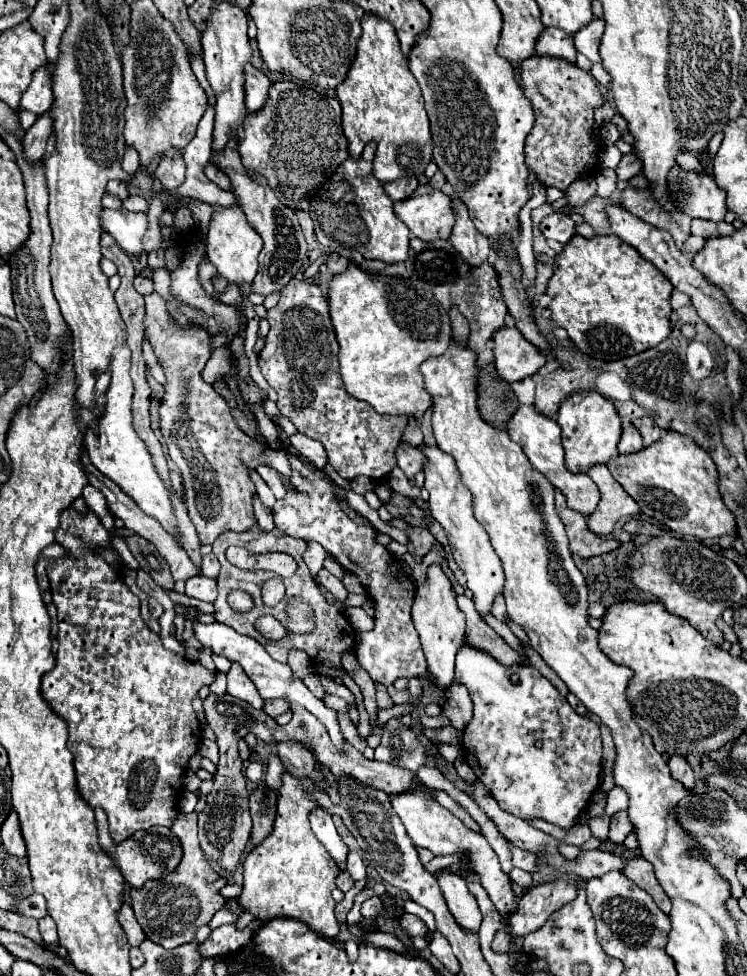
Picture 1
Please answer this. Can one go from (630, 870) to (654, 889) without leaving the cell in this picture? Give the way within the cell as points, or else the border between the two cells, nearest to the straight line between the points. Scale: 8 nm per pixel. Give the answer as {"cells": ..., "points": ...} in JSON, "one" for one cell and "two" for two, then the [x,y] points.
{"cells":"one","points":[[641,883]]}

